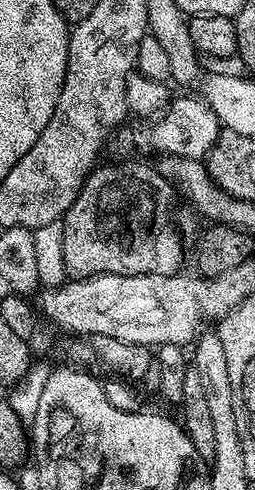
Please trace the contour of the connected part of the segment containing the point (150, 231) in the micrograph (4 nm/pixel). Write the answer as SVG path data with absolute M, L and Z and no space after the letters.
M111 164L107 168L100 168L90 172L80 194L63 217L63 262L66 273L73 278L103 274L178 275L182 271L181 236L173 229L173 220L169 217L169 199L174 192L170 181L149 164Z

